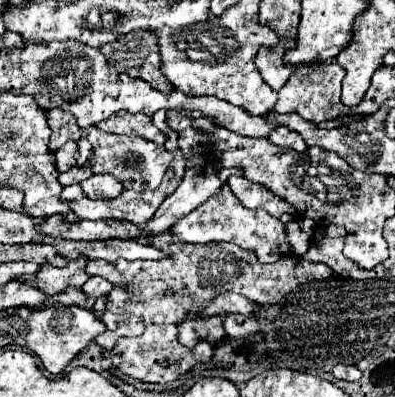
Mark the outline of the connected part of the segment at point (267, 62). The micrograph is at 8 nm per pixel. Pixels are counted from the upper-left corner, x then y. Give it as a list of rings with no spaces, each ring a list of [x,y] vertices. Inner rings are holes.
[[[279,39],[279,43],[273,49],[263,47],[255,57],[255,65],[257,65],[261,77],[273,91],[279,91],[287,83],[291,73],[297,71],[295,65],[289,65],[283,61],[285,51],[293,49],[295,45],[297,45],[295,39]]]

